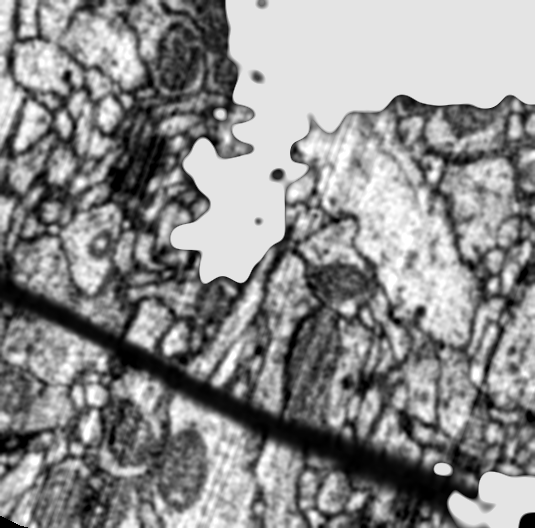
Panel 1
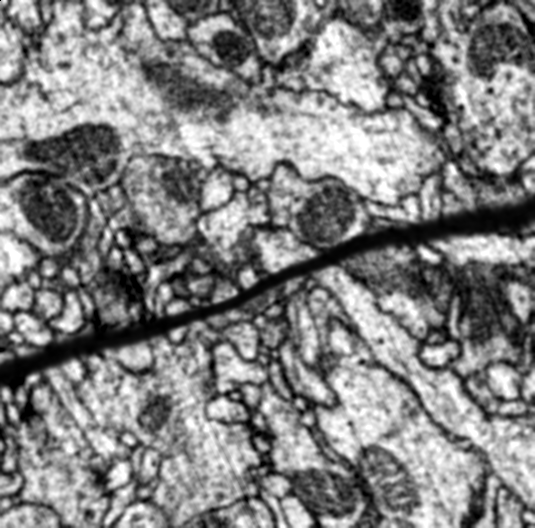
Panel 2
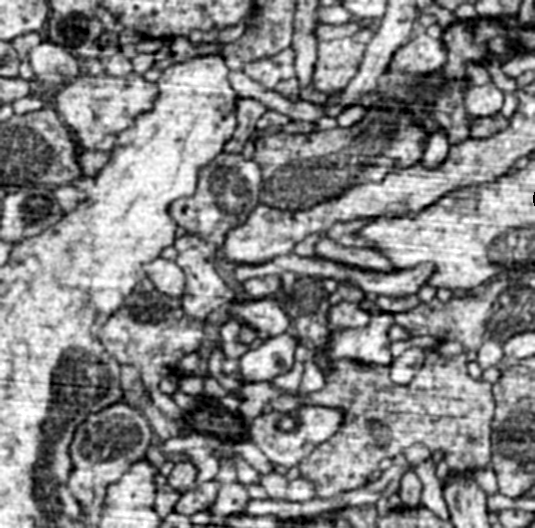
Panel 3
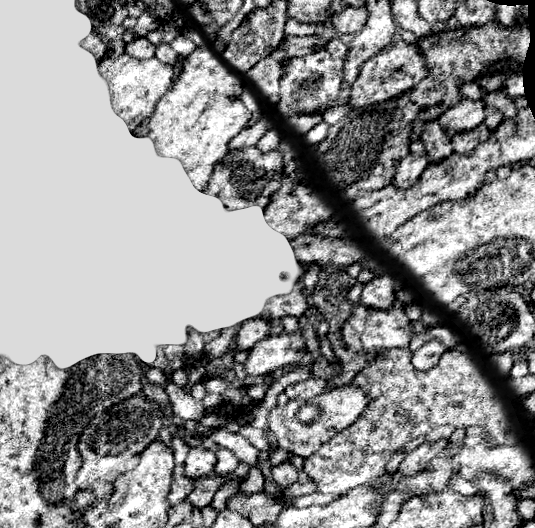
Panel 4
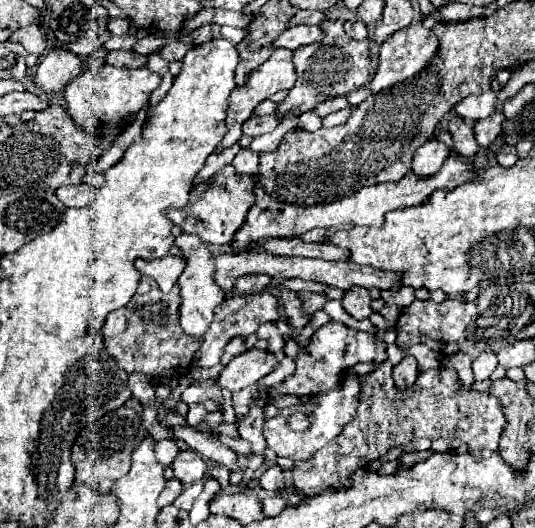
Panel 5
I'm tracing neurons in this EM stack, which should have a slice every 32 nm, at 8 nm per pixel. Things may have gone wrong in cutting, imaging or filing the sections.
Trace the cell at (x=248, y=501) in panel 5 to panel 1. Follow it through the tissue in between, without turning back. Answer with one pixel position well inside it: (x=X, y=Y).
(x=22, y=172)

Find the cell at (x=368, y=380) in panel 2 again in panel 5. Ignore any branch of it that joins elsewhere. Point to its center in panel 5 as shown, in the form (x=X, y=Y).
(x=507, y=222)

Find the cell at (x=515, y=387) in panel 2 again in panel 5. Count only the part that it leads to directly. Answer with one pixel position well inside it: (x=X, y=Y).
(x=481, y=107)

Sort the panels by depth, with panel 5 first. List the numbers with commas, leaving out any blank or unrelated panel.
5, 4, 1, 3, 2

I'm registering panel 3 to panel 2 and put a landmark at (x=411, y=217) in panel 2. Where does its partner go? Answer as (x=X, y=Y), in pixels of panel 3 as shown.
(x=256, y=111)

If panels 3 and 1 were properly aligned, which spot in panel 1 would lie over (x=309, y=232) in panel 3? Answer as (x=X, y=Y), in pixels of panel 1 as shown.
(x=268, y=335)

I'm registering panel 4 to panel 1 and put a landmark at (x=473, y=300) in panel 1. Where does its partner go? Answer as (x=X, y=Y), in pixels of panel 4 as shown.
(x=196, y=57)

